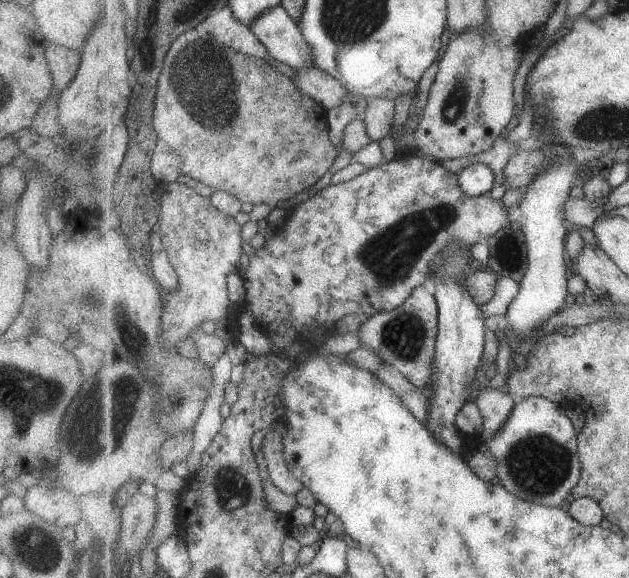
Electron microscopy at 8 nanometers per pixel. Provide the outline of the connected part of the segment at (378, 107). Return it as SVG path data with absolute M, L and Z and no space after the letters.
M387 97L366 98L368 107L364 107L364 120L370 137L374 141L381 141L392 132L396 120L396 102Z

